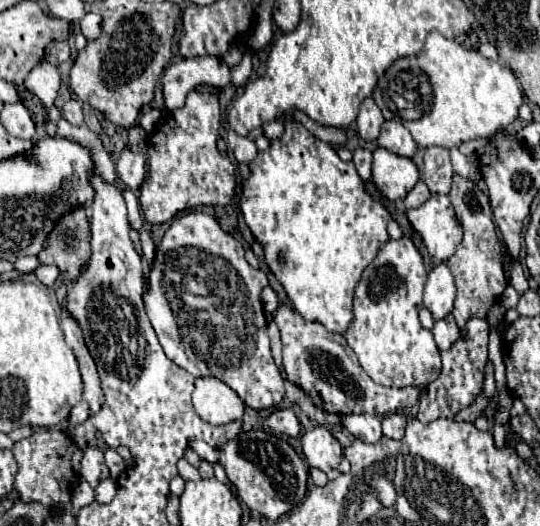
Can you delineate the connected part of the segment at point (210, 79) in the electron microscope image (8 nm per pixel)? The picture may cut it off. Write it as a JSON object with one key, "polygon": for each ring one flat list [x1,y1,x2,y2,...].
{"polygon":[[216,56,184,58,182,62,170,64,162,74,164,108,168,112,182,108,186,94,198,84,208,84,216,88,230,84,230,68,224,64,222,58]]}

